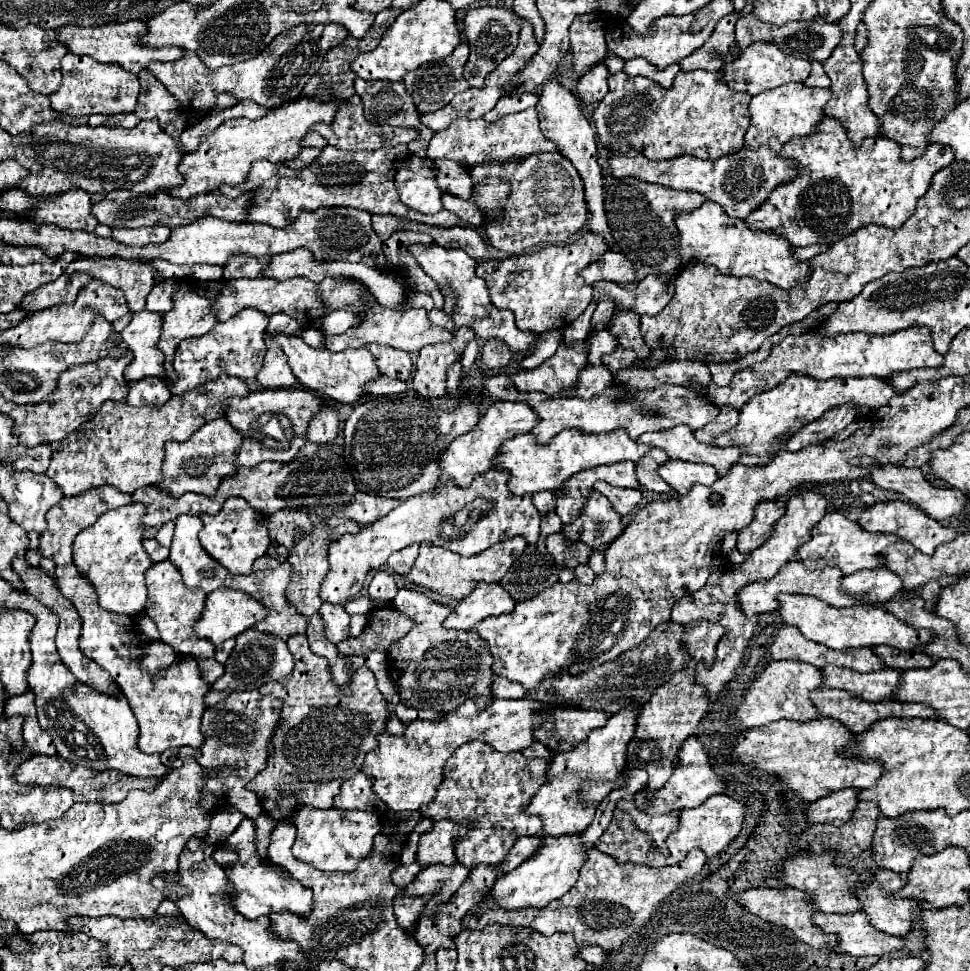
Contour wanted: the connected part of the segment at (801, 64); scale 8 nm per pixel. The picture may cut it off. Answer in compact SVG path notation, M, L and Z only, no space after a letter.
M754 42L752 46L744 50L744 54L738 60L726 64L726 68L722 68L722 74L724 74L724 82L728 84L728 88L756 96L768 88L778 88L788 82L804 82L810 76L810 62L796 58L792 54L784 54L778 46L772 46L770 42L768 44Z

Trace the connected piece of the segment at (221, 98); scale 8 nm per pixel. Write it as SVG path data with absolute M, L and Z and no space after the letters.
M218 94L216 96L216 106L210 110L210 114L218 114L220 110L226 110L228 106L234 106L238 104L236 98L232 98L232 94Z

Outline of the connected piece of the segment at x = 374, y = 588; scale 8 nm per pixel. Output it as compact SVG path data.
M378 570L368 586L368 594L374 602L378 600L386 600L386 602L392 602L392 598L396 596L398 592L398 584L394 580L394 576L386 570Z

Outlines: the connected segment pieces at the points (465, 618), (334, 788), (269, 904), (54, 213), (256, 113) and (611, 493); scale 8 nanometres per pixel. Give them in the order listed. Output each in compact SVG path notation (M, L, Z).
M480 582L472 594L462 598L454 612L444 620L444 626L456 630L472 630L476 622L482 622L488 616L500 616L514 610L514 598L500 586Z
M304 634L288 638L288 648L294 656L294 676L290 674L284 678L284 716L280 716L274 734L274 754L268 758L266 768L252 782L246 784L248 790L256 792L264 814L278 822L294 816L296 810L304 804L324 810L332 808L334 796L338 794L344 778L350 778L352 774L360 772L364 762L362 758L376 748L378 734L386 732L386 722L392 714L392 710L388 710L386 698L376 688L374 674L368 668L356 670L350 678L350 686L344 692L340 692L330 680L326 660L308 650L308 640Z
M244 818L240 822L240 826L234 830L234 834L222 846L232 846L238 850L238 862L232 864L230 868L226 868L228 880L234 884L232 890L236 892L236 900L234 900L236 912L240 912L242 916L246 916L250 920L256 920L260 916L270 916L274 912L284 912L284 910L298 914L300 918L308 918L308 914L312 912L312 890L302 886L282 866L276 866L270 860L260 858L258 848L256 848L254 820Z
M72 188L64 192L58 200L46 200L40 202L36 220L38 224L50 222L60 228L68 230L84 230L84 232L94 232L96 228L96 218L90 212L90 206L100 200L102 196L98 194L88 194L80 188Z
M240 102L240 108L244 110L244 116L250 118L250 120L256 120L256 118L262 118L264 114L270 114L272 110L276 108L266 108L266 106L256 106L256 102Z
M604 480L596 482L594 490L596 490L596 492L600 492L600 494L604 494L604 496L612 502L614 510L618 510L622 516L632 514L632 512L636 510L636 506L638 506L640 498L642 498L640 490L630 490L630 488L614 488L614 486L610 486L610 484L608 484L608 482L604 482Z

